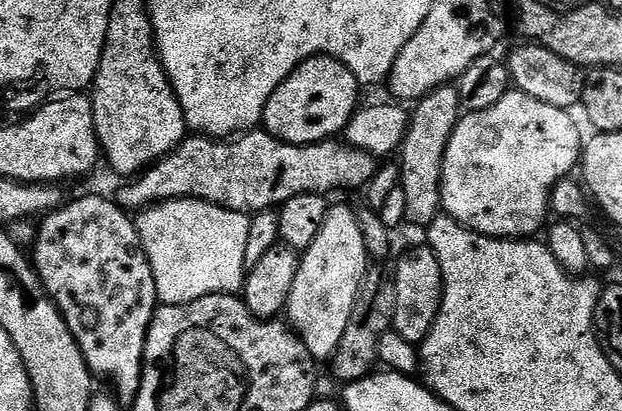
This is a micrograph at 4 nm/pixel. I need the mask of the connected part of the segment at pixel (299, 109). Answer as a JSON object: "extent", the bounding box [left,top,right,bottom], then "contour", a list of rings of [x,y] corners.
{"extent":[263,55,362,145],"contour":[[[316,55],[313,59],[307,59],[305,63],[300,64],[293,75],[286,77],[286,81],[282,81],[278,89],[274,89],[264,110],[263,130],[284,143],[294,145],[323,143],[331,140],[343,132],[353,115],[356,114],[358,104],[361,102],[359,101],[360,91],[362,91],[362,85],[356,80],[356,75],[350,73],[346,65],[342,65],[336,59],[331,59],[329,55]]]}

